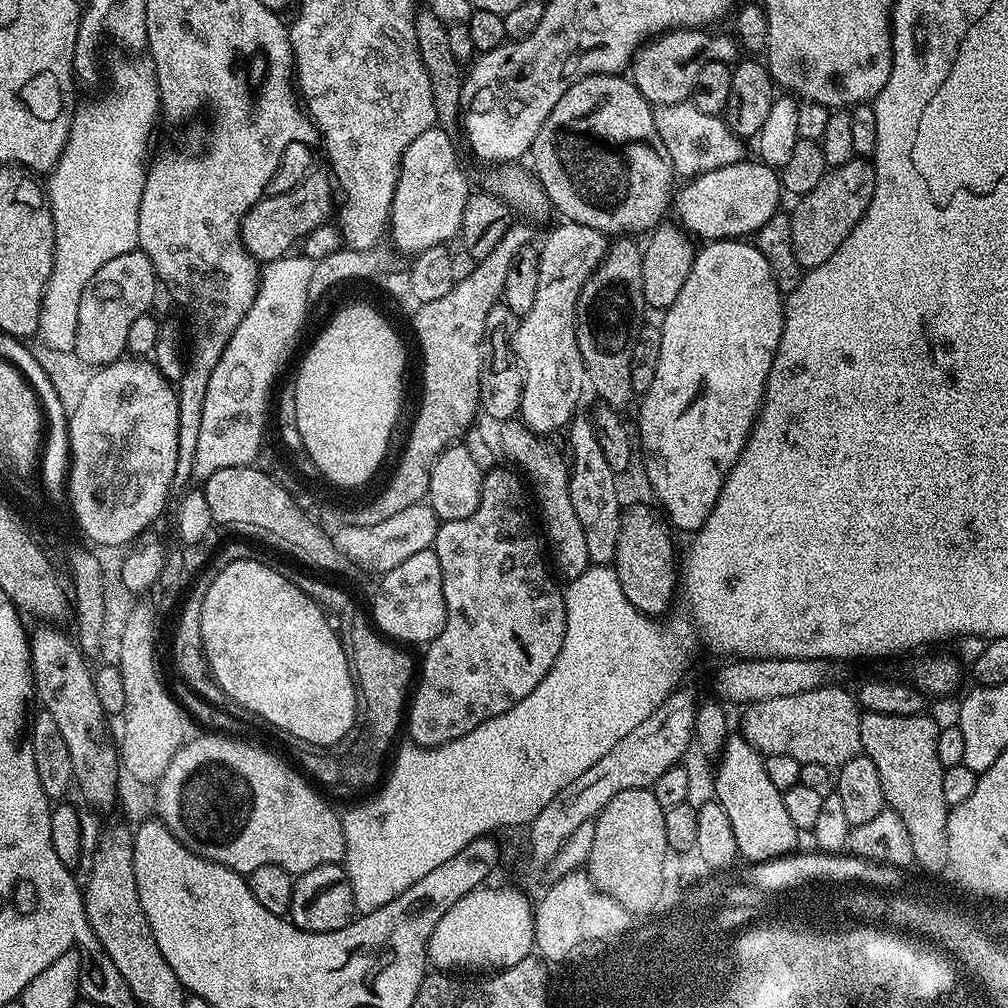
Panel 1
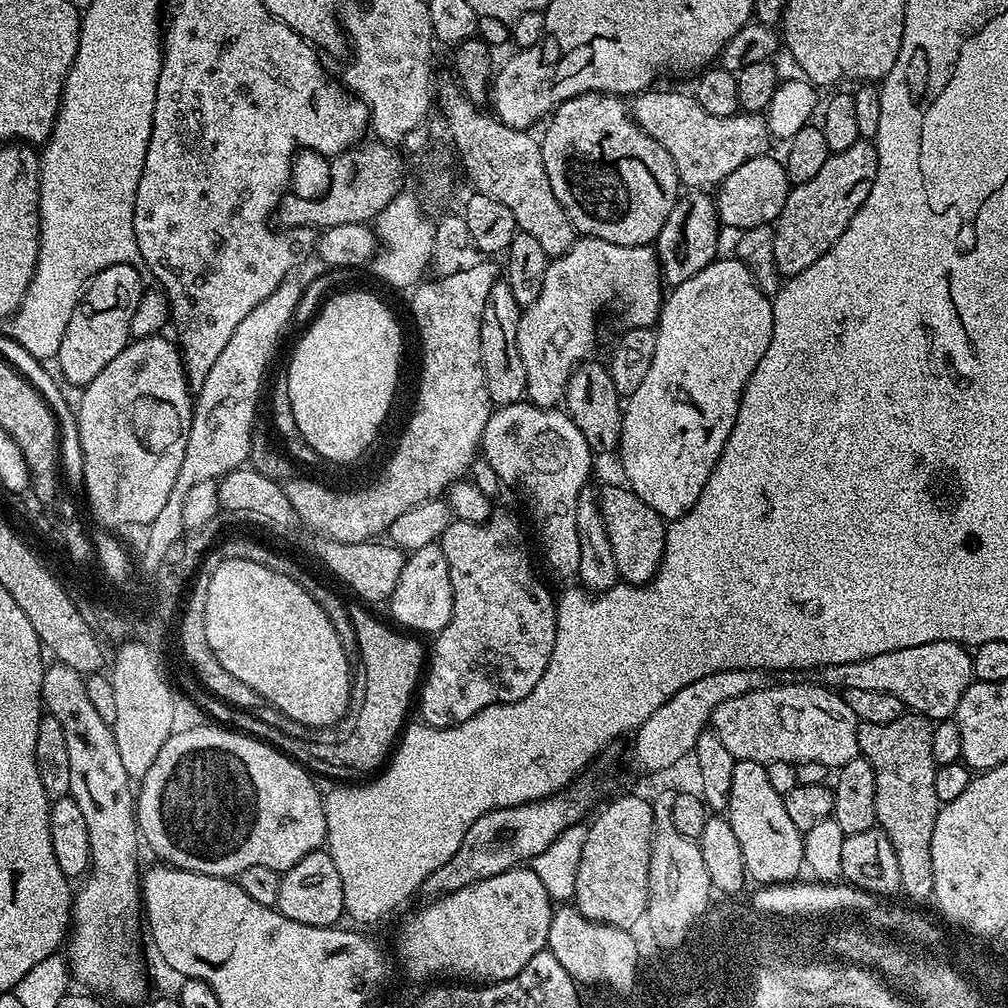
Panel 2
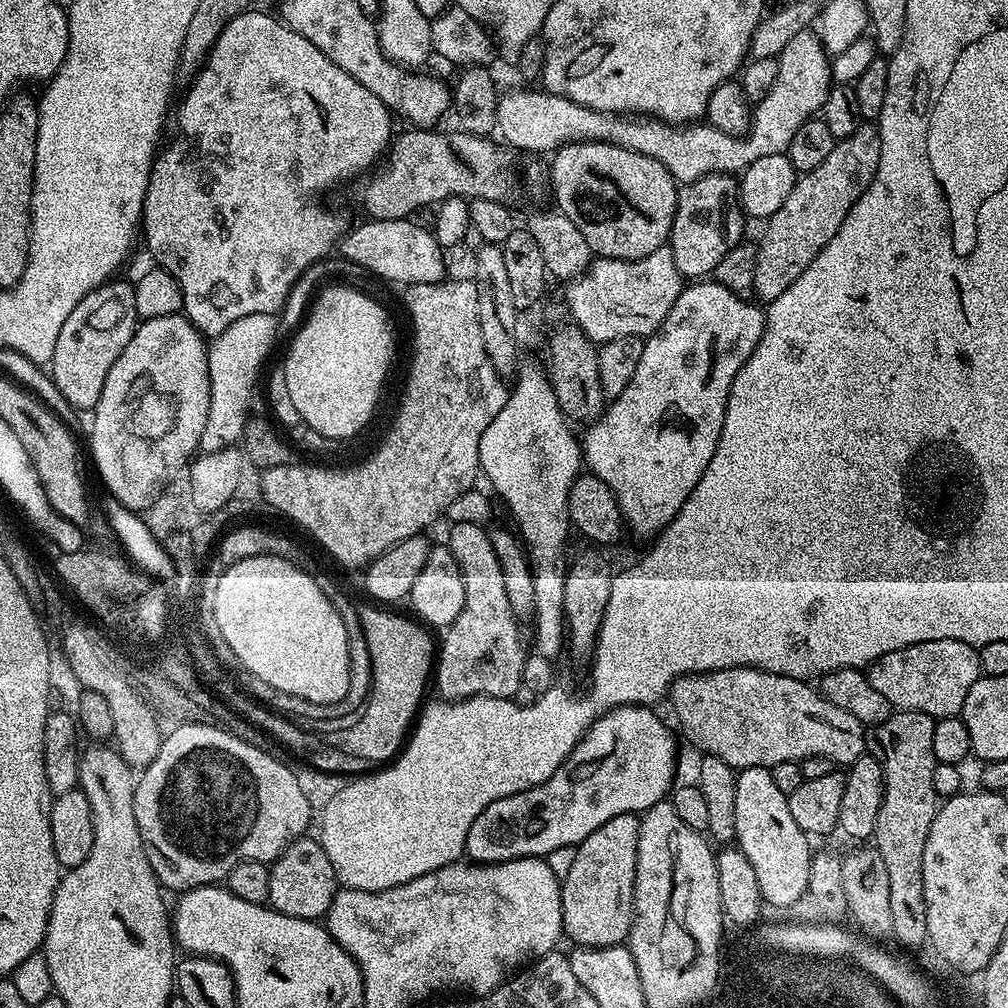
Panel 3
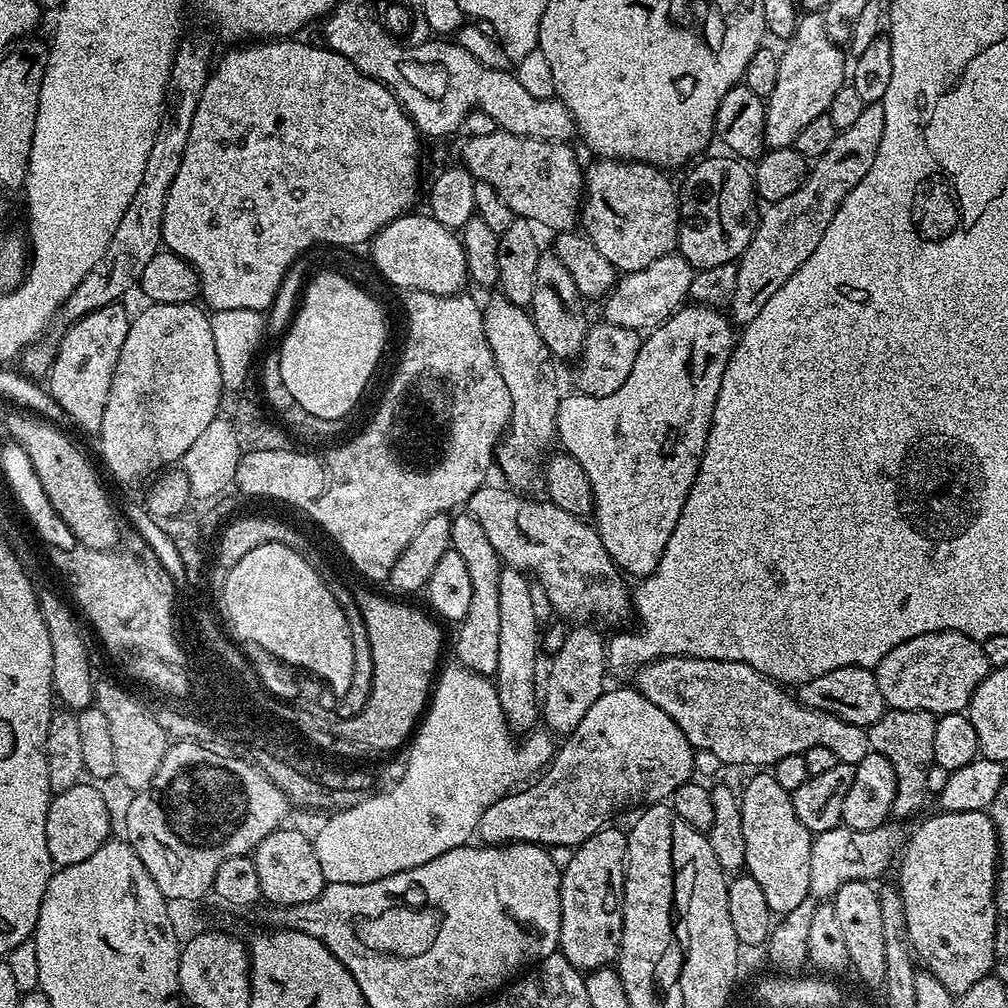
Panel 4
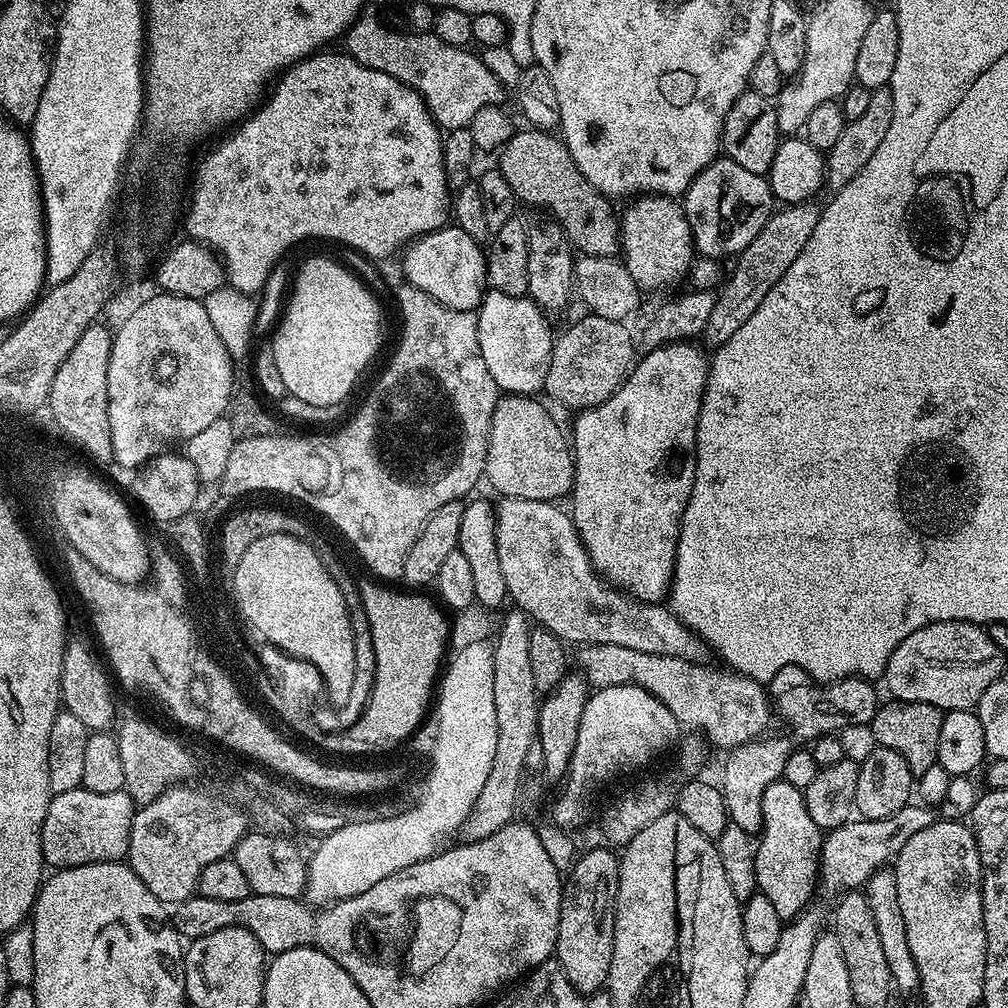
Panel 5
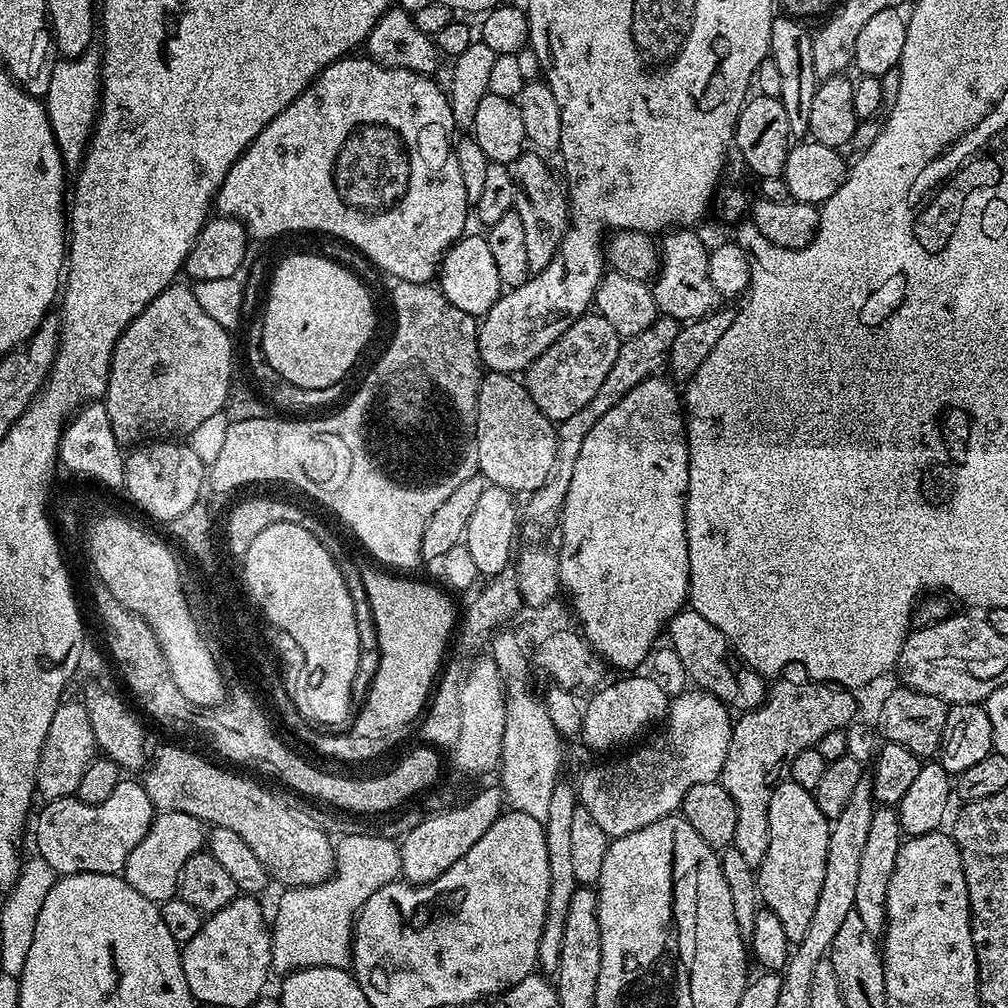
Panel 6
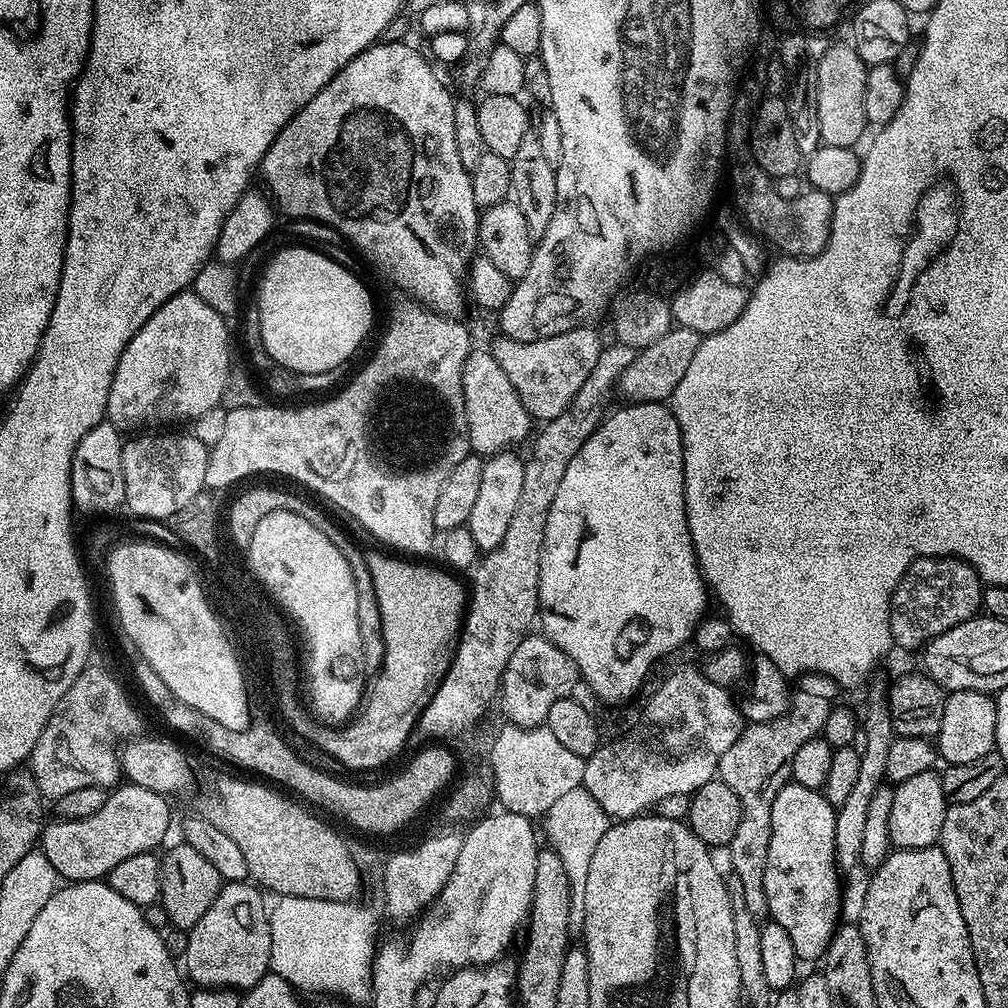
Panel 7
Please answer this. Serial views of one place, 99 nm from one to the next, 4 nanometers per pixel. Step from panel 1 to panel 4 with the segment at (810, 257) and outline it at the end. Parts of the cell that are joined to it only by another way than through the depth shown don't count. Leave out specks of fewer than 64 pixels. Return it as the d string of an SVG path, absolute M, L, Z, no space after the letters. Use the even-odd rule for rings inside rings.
M883 103L865 104L862 114L858 117L858 122L854 122L854 126L849 128L839 129L834 142L830 142L830 150L826 150L826 154L822 154L814 161L808 176L804 179L804 184L798 190L794 190L794 194L773 204L768 204L765 212L759 213L758 219L755 221L752 241L741 253L736 264L738 283L734 286L734 298L727 307L733 325L743 326L754 322L754 318L758 318L758 314L762 314L762 306L766 306L766 302L770 302L770 298L774 298L774 294L778 294L778 290L782 290L782 286L786 286L786 278L790 278L790 274L794 274L802 266L802 262L806 262L806 258L810 258L810 254L814 254L814 246L818 246L818 242L822 242L822 234L826 234L826 226L830 226L830 218L834 218L834 214L846 198L846 194L850 194L850 190L854 190L854 186L858 186L858 182L862 182L862 178L866 178L866 174L870 174L870 166L874 163L874 154L878 154L878 142L882 142L883 129Z

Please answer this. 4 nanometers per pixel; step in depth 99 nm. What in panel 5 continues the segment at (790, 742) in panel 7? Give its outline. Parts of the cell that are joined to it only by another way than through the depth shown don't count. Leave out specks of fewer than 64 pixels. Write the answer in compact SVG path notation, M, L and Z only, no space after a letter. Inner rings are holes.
M849 676L847 680L804 683L808 684L796 684L774 700L778 716L788 723L789 730L800 739L800 742L811 742L819 736L839 733L847 724L871 725L878 707L871 679ZM761 738L751 740L742 746L731 749L724 760L724 777L718 780L718 787L724 794L724 801L728 807L729 821L739 829L756 834L763 829L762 822L762 794L766 786L781 779L786 766L789 749L784 748L780 740Z

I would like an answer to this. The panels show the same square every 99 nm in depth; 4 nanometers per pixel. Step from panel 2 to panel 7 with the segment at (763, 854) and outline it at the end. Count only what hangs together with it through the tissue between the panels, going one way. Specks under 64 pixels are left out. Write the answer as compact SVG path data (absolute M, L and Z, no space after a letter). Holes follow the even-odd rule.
M791 782L785 784L782 790L778 790L778 798L774 798L772 811L770 854L766 854L766 902L771 923L782 926L782 930L790 934L790 942L794 942L794 950L801 961L819 961L827 953L828 944L842 920L839 876L841 873L838 871L834 850L835 825L836 809L824 797L823 791Z

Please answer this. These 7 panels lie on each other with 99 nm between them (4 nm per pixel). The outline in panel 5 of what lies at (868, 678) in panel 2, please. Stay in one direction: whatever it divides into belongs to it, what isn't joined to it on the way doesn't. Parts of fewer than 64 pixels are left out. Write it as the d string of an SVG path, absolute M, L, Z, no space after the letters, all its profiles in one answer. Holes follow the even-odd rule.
M947 620L946 622L934 622L930 626L922 626L922 630L914 630L910 638L902 638L890 654L890 658L884 667L882 683L888 687L888 696L894 700L906 702L926 702L930 706L938 706L941 710L953 708L975 709L980 703L980 696L988 689L990 682L994 682L1006 670L1006 654L994 642L990 642L990 634L987 627L971 624L970 622L958 622Z

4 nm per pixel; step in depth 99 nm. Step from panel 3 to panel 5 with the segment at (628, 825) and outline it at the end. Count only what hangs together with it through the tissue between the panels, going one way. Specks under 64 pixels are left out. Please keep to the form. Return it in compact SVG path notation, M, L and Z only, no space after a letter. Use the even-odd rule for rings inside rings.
M611 847L592 848L577 859L562 884L560 921L554 958L562 966L570 986L587 998L608 983L610 954L614 948L616 887L620 861Z

